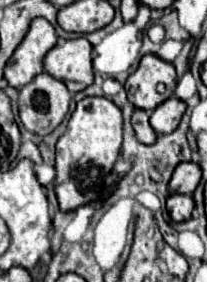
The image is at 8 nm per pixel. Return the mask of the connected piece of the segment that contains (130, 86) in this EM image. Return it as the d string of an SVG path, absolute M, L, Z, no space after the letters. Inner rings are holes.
M148 54L140 60L138 70L128 76L124 88L128 92L128 100L136 108L150 112L174 94L176 70L170 62L164 62L162 58ZM158 84L166 86L164 94L158 94L158 90L156 90Z

